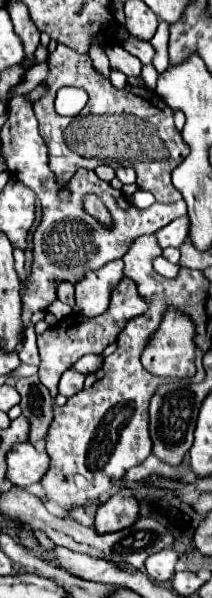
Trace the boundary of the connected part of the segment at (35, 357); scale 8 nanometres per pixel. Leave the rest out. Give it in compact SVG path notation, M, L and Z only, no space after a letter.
M29 325L27 329L27 341L23 345L23 349L19 351L19 359L27 365L39 365L41 359L39 359L39 351L37 351L37 343L35 343L35 331L33 331L33 325Z

